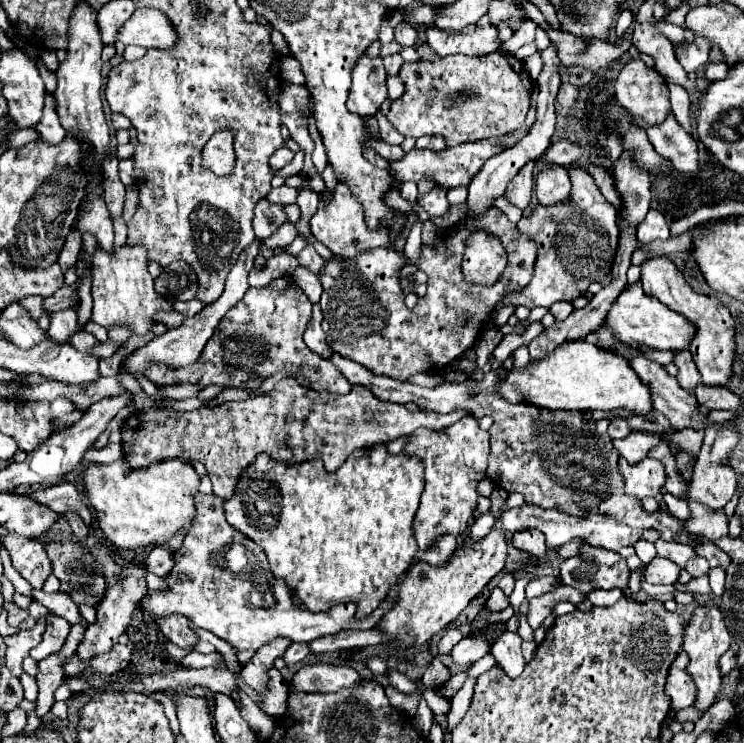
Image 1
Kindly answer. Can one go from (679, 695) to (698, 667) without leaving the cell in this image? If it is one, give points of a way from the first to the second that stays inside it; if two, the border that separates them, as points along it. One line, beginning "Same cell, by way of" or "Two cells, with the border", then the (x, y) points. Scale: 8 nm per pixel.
Two cells, with the border (683, 650), (689, 656), (686, 671), (690, 674), (691, 680), (696, 684), (697, 689), (696, 700), (692, 706)

